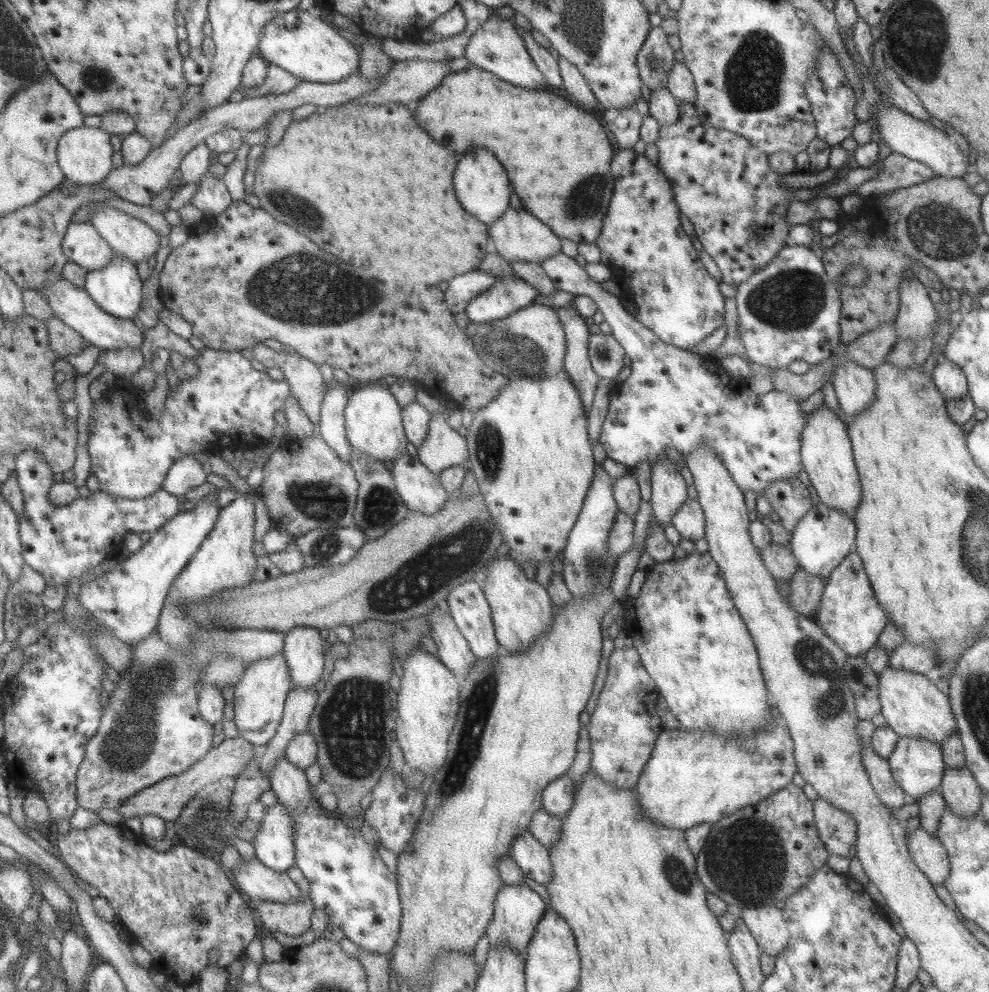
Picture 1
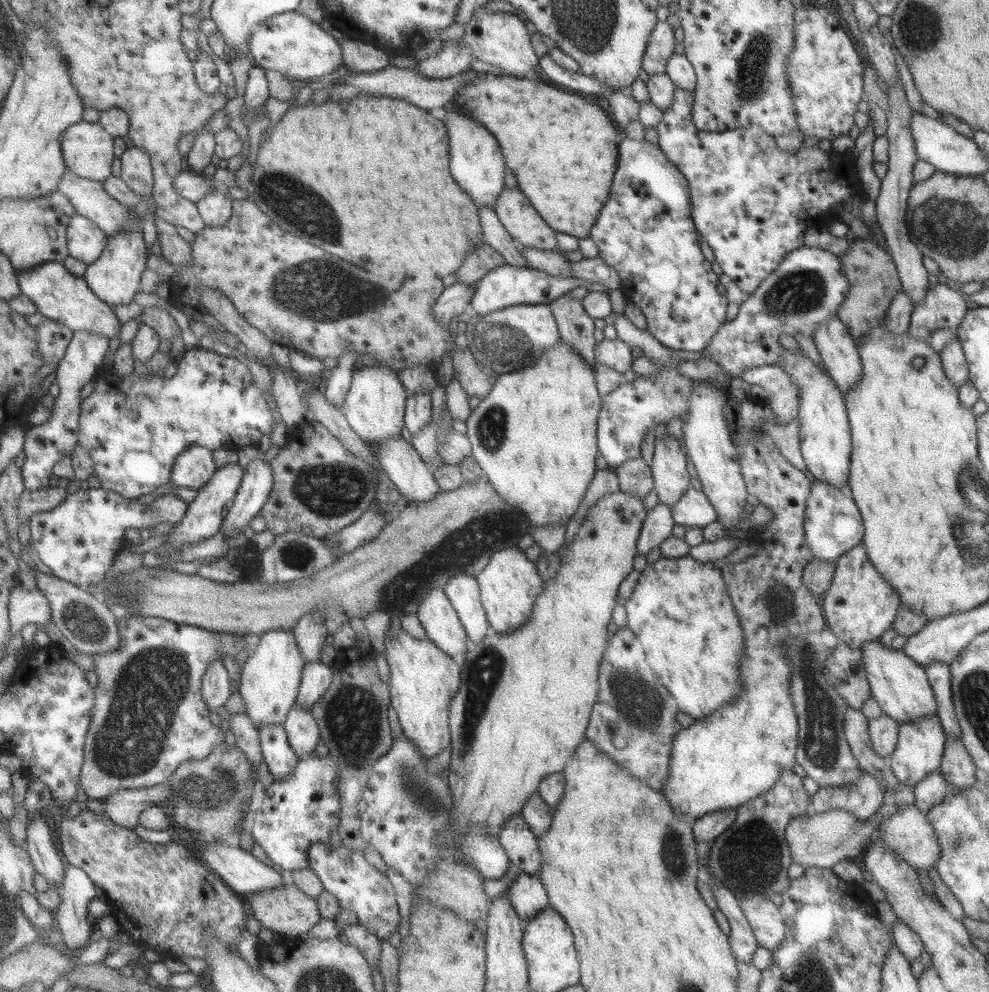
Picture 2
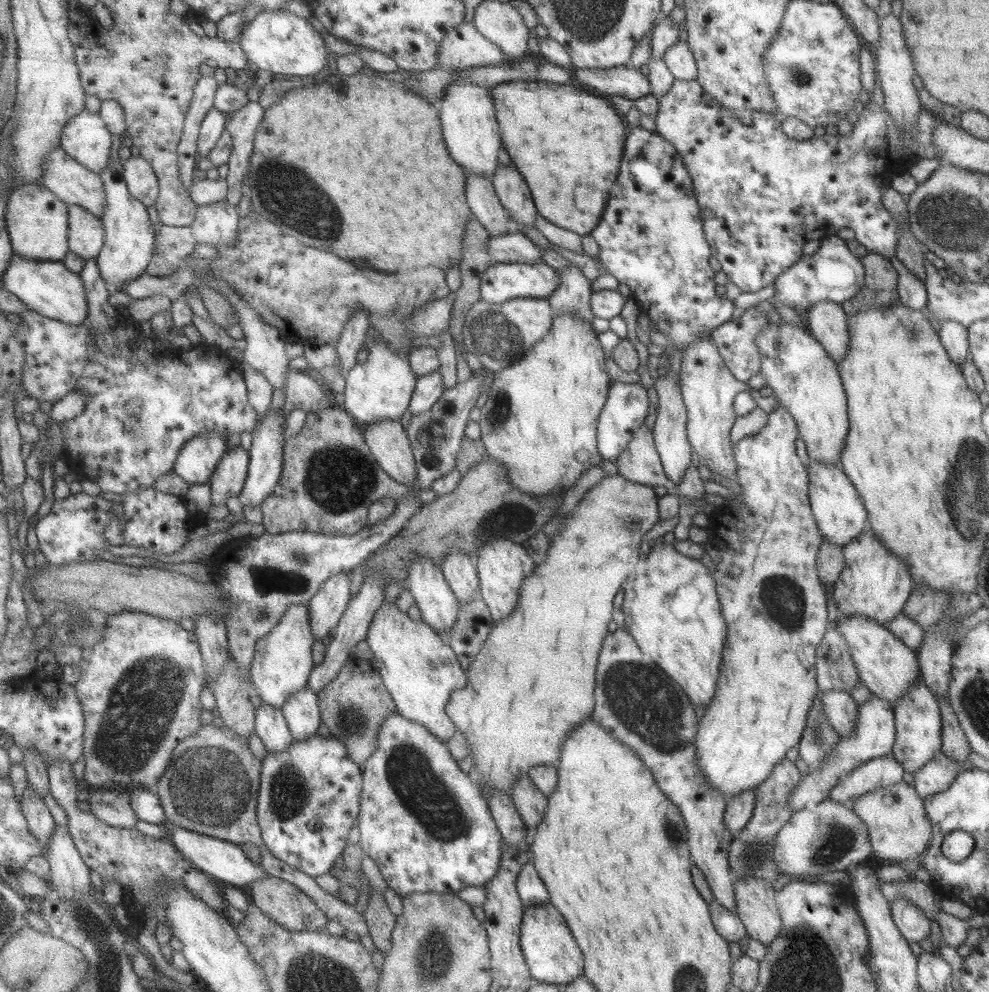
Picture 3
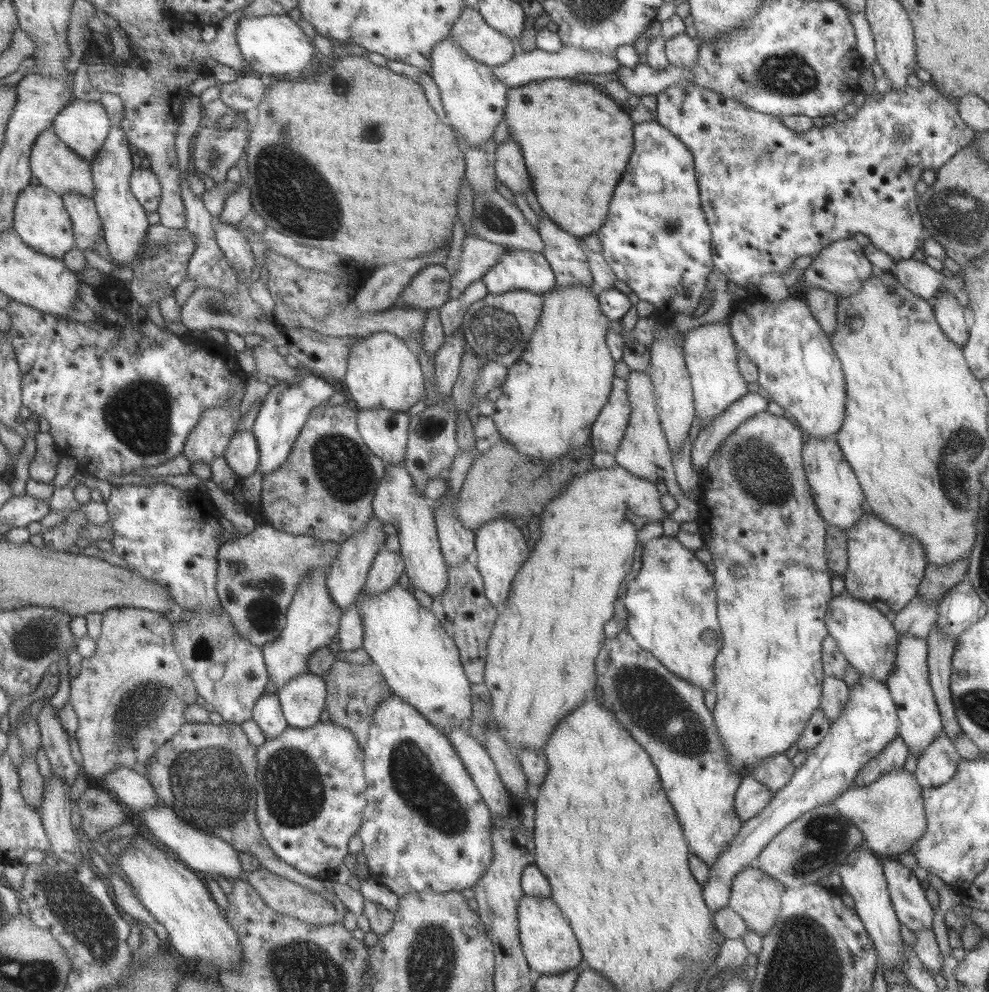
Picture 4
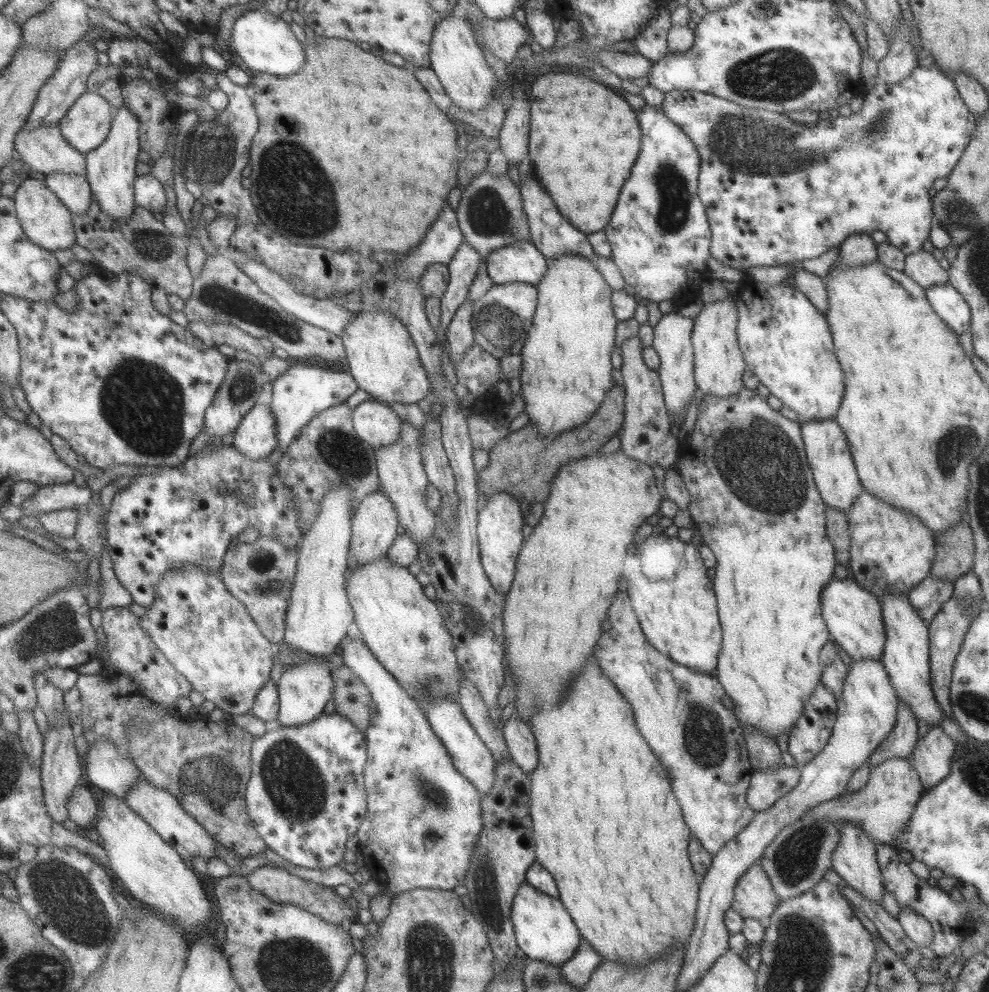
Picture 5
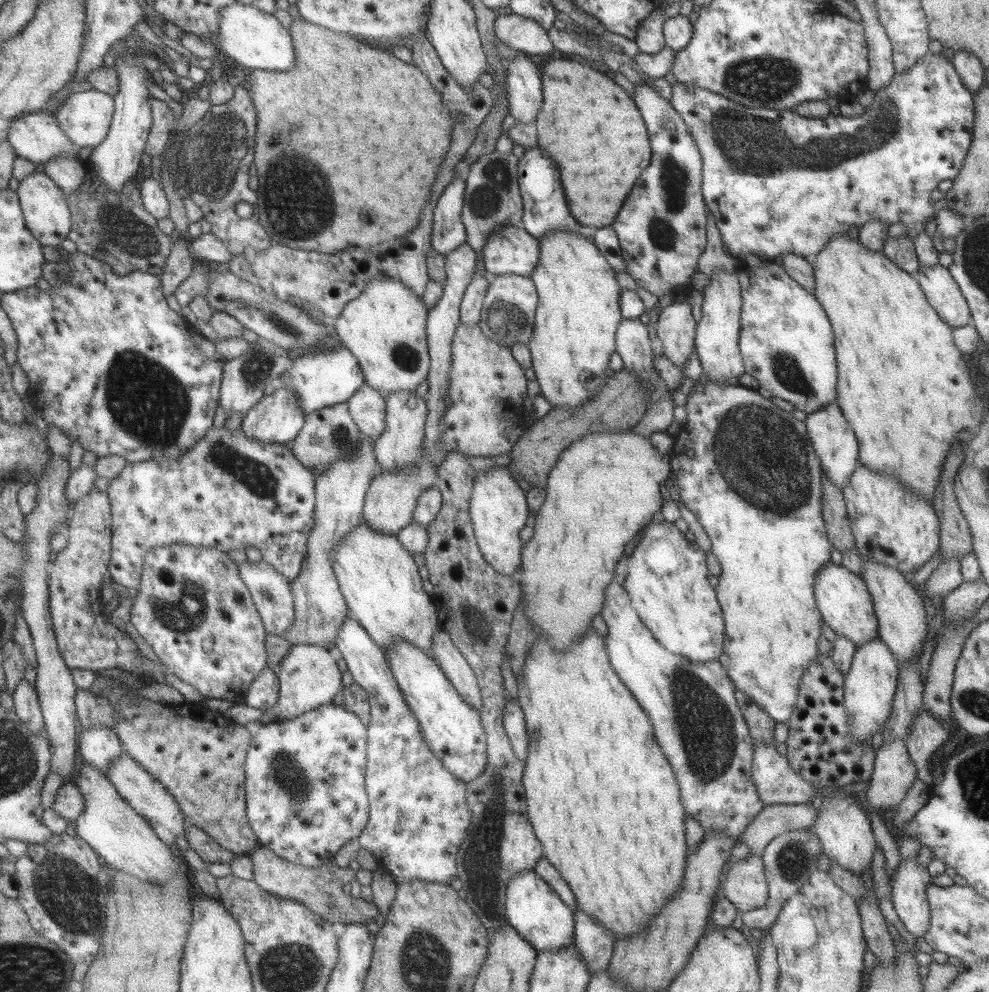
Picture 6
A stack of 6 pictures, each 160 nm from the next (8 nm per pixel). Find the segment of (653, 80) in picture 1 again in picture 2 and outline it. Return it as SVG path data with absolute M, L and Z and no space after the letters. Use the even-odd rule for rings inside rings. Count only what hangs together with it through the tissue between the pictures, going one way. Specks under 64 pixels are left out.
M659 21L655 24L641 63L642 69L648 75L665 72L665 65L673 53L673 46L675 46L673 34L673 29L666 21Z

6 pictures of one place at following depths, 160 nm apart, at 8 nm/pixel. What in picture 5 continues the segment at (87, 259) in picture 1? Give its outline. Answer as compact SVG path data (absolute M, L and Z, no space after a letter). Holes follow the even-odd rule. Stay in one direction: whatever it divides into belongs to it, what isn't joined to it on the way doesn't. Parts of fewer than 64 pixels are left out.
M55 172L46 176L45 181L72 213L86 214L92 203L92 194L85 176Z

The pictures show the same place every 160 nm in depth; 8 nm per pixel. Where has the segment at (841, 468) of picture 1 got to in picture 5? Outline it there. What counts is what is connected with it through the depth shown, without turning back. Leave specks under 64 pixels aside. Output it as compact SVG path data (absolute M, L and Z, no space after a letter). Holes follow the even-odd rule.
M744 274L744 277L740 285L743 288L739 290L740 301L739 308L737 310L737 324L736 324L736 339L739 350L742 352L742 357L746 362L746 366L752 370L752 373L758 378L758 381L767 388L769 395L775 396L781 401L783 406L787 406L797 414L798 422L821 422L822 420L827 420L828 418L834 418L837 414L838 408L840 407L840 402L844 393L844 374L842 373L840 364L836 359L836 354L834 353L834 346L832 345L832 334L830 333L828 322L826 321L826 316L821 314L808 300L797 290L793 285L784 280L779 286L765 286L758 287L758 293L755 293L755 284L757 282L753 280L748 275Z

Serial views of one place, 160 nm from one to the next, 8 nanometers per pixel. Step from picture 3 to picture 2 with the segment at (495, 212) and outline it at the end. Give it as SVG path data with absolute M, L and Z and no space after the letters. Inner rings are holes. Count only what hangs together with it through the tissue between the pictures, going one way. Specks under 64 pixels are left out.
M484 204L479 206L478 217L480 218L481 234L483 234L483 243L496 250L504 260L504 264L523 268L528 266L528 262L520 251L520 244L511 238L503 225L499 222L493 204Z

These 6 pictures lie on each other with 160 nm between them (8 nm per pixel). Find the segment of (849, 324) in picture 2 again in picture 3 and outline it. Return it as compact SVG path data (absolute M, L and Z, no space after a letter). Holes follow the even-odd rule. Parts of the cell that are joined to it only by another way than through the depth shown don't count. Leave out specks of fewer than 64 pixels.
M867 251L858 257L864 272L864 281L858 293L849 300L840 303L848 316L872 308L887 308L898 300L898 272L886 256Z

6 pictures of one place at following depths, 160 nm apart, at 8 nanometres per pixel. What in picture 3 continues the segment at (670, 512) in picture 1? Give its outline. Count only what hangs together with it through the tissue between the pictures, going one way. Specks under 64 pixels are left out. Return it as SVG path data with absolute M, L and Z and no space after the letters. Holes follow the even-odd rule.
M668 368L661 369L659 372L659 378L654 380L653 388L658 395L658 409L657 416L653 425L653 447L659 455L659 461L661 467L663 467L663 473L667 475L667 479L671 482L671 485L677 486L679 481L683 479L685 471L691 466L691 447L689 447L689 440L686 436L685 423L687 420L685 405L683 404L680 395L680 385L675 385L672 376L668 373L668 377L665 376L665 371L669 371Z

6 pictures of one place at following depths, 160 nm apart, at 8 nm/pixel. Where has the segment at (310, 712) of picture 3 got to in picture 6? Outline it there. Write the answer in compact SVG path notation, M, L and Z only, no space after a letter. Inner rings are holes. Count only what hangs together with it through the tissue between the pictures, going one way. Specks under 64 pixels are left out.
M312 644L291 645L280 663L279 674L277 674L277 702L269 710L263 712L259 725L295 719L333 700L333 696L342 687L341 673L335 665L335 658L334 653L320 646Z

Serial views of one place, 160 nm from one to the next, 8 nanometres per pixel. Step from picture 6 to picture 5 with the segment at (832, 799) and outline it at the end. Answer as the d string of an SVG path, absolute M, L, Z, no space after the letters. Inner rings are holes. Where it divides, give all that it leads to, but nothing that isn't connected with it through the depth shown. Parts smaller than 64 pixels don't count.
M842 822L837 848L832 854L832 869L842 878L841 882L856 890L871 902L881 904L884 882L876 861L876 844L860 829L850 822Z

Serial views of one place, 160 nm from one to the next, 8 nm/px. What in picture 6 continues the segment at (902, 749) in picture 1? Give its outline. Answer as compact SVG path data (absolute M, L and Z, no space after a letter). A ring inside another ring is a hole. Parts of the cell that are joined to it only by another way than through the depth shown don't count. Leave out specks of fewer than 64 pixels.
M862 560L859 576L872 598L878 624L878 637L891 651L898 668L904 662L921 655L921 648L927 638L927 616L923 609L922 596L911 586L908 577L901 575L893 566L877 564L874 560Z

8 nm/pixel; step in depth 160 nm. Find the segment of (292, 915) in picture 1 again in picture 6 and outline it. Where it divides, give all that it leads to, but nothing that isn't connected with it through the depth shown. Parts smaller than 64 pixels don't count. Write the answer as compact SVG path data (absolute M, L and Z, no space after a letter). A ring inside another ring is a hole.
M259 845L255 850L247 854L252 861L252 881L265 892L275 896L291 899L317 914L329 923L339 922L343 925L349 923L366 924L369 920L375 920L379 915L376 906L372 902L365 902L361 897L354 898L346 894L341 886L353 880L353 872L349 867L337 867L335 863L328 862L313 867L301 866L287 862L279 858L273 851Z

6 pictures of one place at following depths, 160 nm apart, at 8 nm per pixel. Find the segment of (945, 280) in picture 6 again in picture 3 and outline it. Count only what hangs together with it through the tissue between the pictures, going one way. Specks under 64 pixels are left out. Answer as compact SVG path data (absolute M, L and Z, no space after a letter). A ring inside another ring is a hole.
M948 320L941 323L937 333L949 360L961 367L969 358L966 327Z

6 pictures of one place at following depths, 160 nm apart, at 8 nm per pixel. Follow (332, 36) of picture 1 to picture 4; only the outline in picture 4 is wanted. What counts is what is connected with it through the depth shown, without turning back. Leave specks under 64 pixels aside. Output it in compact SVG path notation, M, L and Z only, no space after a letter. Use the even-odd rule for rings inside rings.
M259 16L241 18L237 22L235 38L246 66L253 72L260 74L289 74L296 72L304 74L310 71L310 62L313 58L313 46L301 28L289 18L281 16Z

